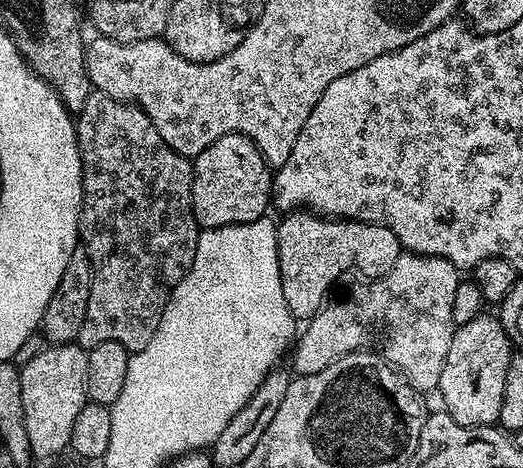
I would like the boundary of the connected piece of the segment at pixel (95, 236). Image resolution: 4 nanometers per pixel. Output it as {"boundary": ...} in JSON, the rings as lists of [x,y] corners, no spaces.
{"boundary":[[[93,89],[82,110],[76,114],[76,125],[78,128],[78,147],[82,153],[80,242],[84,250],[86,246],[86,254],[90,257],[91,267],[89,266],[89,273],[92,276],[90,295],[88,296],[88,312],[84,316],[84,324],[80,328],[76,342],[77,345],[83,348],[104,344],[105,342],[115,342],[116,344],[124,344],[124,348],[131,352],[143,350],[148,348],[148,340],[152,340],[152,336],[160,324],[160,316],[163,308],[168,304],[170,293],[174,291],[176,284],[180,284],[180,280],[186,275],[188,268],[192,268],[192,260],[196,256],[196,244],[198,243],[200,227],[198,221],[194,218],[194,209],[192,208],[194,168],[191,159],[182,157],[172,148],[168,148],[168,144],[164,144],[160,132],[156,132],[154,121],[133,102],[112,100],[112,96]]]}

